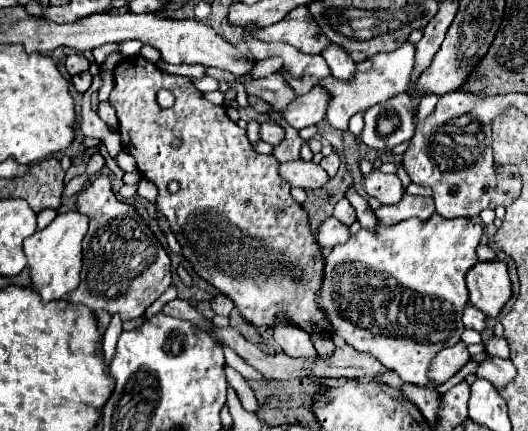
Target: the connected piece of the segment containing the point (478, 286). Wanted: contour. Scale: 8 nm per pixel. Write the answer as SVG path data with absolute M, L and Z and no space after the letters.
M504 261L476 263L466 273L466 287L470 305L480 309L488 317L498 317L500 309L512 295L508 267Z

